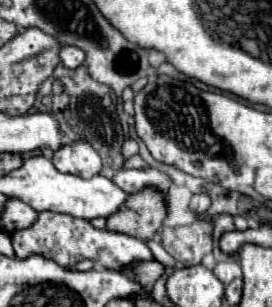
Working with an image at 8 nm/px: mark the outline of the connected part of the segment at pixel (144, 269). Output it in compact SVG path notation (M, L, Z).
M147 261L147 263L135 263L131 267L135 273L135 279L143 285L143 289L153 289L153 283L167 271L159 261Z

